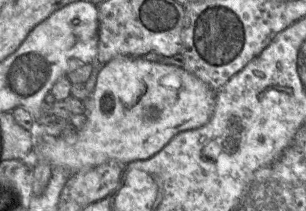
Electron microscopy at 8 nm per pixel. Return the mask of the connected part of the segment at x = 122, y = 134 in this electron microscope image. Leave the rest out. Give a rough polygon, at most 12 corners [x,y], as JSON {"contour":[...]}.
{"contour":[[144,57],[101,66],[83,128],[34,138],[71,173],[158,153],[216,91]]}

